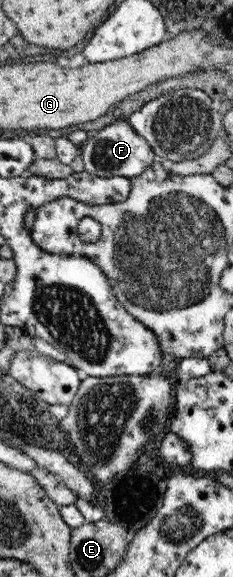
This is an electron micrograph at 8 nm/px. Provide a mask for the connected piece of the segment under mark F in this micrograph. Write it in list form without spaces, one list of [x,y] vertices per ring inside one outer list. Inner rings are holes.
[[[125,121],[111,123],[102,130],[93,133],[82,143],[80,151],[85,171],[102,178],[125,176],[133,179],[158,159],[146,140],[138,136],[130,123]]]

